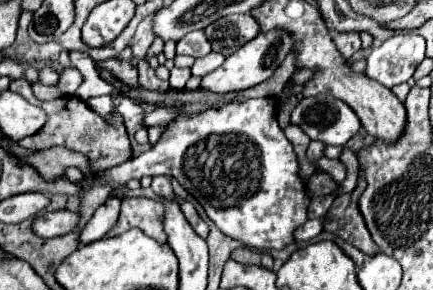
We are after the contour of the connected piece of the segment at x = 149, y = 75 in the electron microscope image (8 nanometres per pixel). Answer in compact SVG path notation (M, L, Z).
M142 58L142 62L138 62L138 72L140 72L140 84L142 84L142 88L156 90L156 92L166 92L170 88L168 82L156 78L154 68L150 68L148 60L144 60L144 58Z

